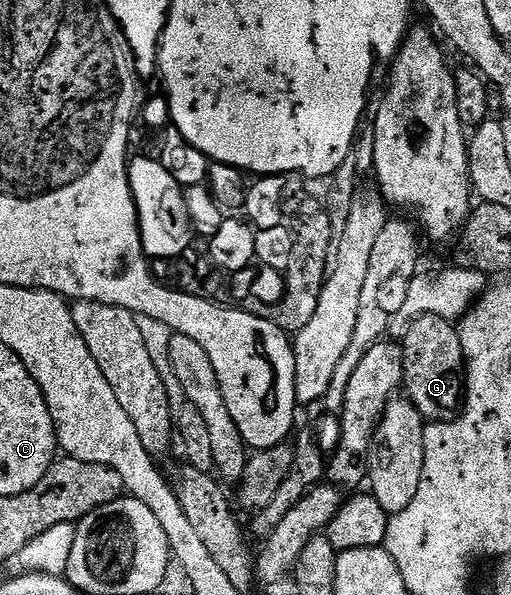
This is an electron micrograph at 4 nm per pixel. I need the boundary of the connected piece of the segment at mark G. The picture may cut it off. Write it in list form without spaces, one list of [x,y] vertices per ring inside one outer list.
[[[439,315],[416,317],[399,344],[403,351],[405,372],[403,389],[409,392],[406,393],[407,399],[426,422],[453,420],[461,411],[463,394],[467,389],[465,352],[458,326]]]

